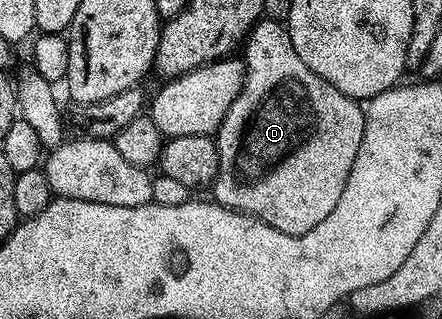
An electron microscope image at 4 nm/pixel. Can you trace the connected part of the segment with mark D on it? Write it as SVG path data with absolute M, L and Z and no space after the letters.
M258 21L244 42L244 49L245 82L215 134L219 171L211 193L217 204L249 213L287 235L298 237L311 231L311 227L319 227L331 215L335 203L339 203L355 155L359 155L359 143L363 143L365 109L315 75L299 59L299 51L295 51L295 43L291 43L288 28L282 22Z

